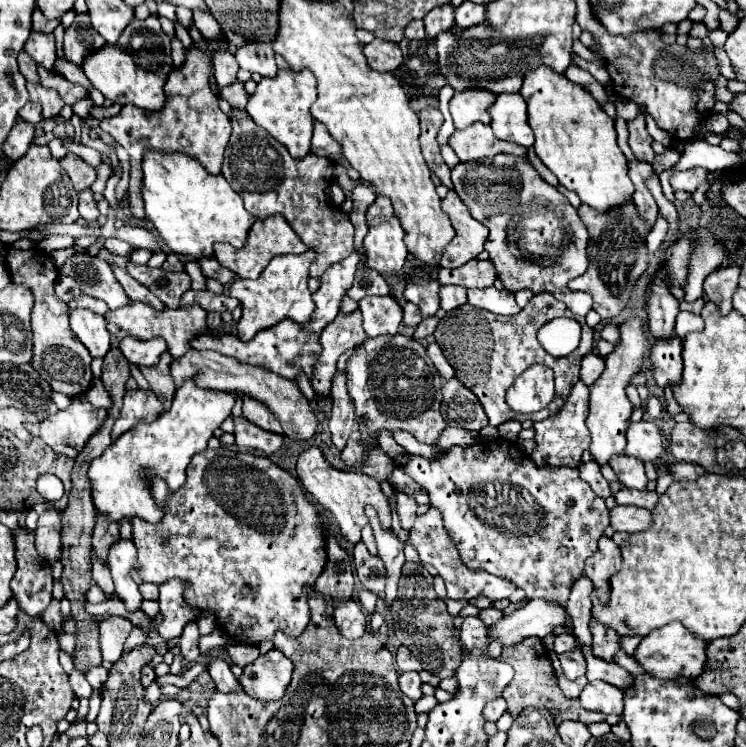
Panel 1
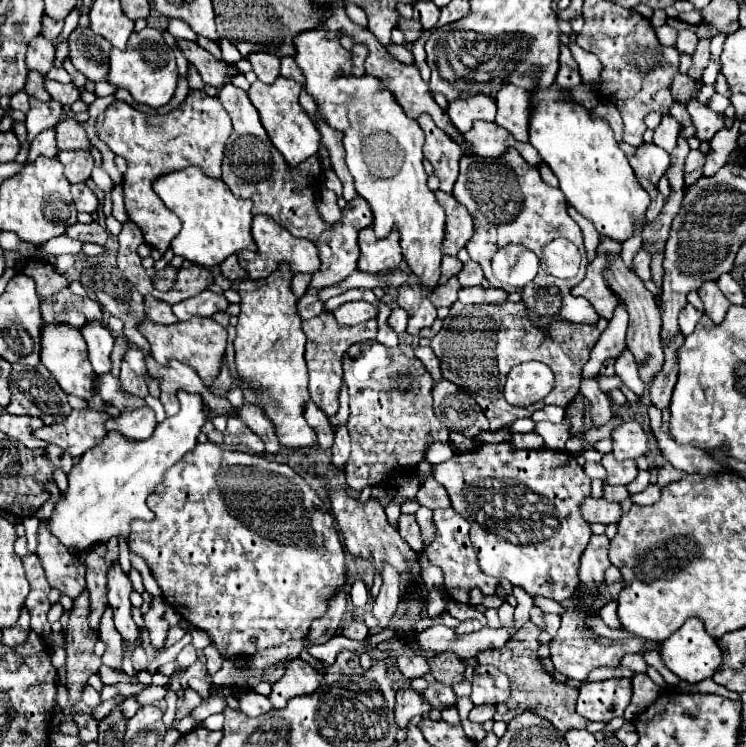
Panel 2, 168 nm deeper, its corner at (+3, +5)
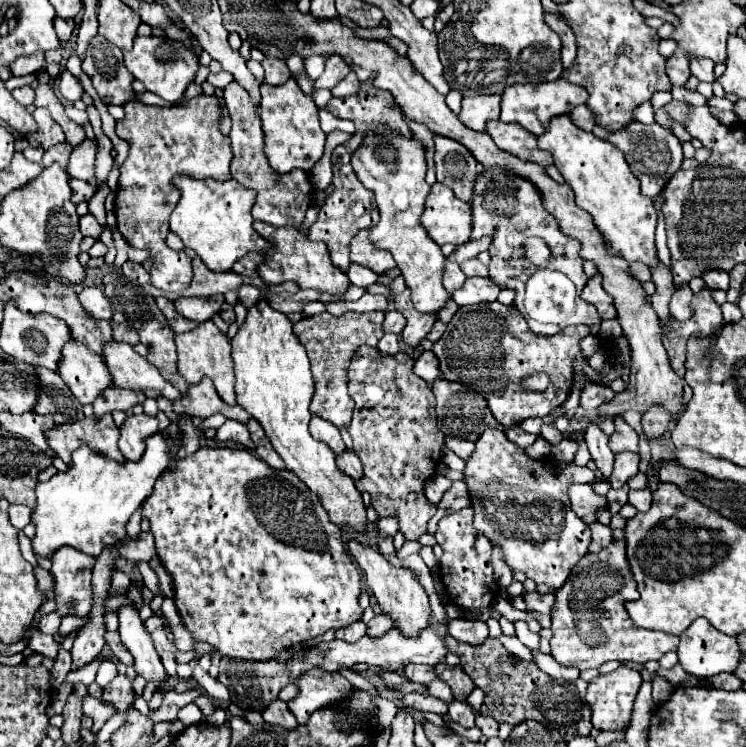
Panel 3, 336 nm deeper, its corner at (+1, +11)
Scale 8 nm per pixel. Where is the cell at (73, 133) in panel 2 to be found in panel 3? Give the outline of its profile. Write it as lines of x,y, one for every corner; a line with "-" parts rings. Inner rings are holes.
59,142
59,144
51,146
49,150
45,150
41,164
43,164
43,166
47,166
47,164
51,164
51,162
59,162
59,164
63,164
63,168
65,168
67,158
69,158
69,154
71,154
71,150
73,150
73,146
71,146
69,142

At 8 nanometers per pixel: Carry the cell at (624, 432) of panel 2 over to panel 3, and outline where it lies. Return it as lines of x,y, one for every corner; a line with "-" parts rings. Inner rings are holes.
615,416
615,432
613,436
609,436
609,448
617,454
623,450
629,452
639,452
639,438
635,434
635,430
623,420
623,416

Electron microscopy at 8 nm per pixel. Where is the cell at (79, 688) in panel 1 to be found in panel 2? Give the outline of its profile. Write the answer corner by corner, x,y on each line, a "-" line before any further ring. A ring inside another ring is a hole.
85,686
85,690
83,690
83,702
85,702
91,710
97,710
97,708
101,706
101,696
99,696
99,692
97,692
95,688

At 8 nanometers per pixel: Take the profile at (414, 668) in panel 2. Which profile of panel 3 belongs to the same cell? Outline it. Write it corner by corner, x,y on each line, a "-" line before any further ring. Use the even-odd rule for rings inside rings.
405,664
403,674
417,684
429,684
435,678
435,668
429,664

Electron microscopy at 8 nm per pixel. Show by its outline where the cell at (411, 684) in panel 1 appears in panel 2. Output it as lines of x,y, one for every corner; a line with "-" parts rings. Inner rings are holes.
407,684
405,690
399,690
397,692
397,702
395,702
395,724
397,728
407,728
409,726
409,720
413,716
419,716
423,712
429,712
429,704
423,702
421,694
413,692

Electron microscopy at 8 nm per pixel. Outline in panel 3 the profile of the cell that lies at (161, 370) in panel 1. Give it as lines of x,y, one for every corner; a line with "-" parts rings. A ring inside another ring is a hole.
203,378
199,384
189,384
187,392
173,400
173,412
177,414
189,414
189,416
199,416
199,418
209,418
213,414
223,414
225,418
233,418
239,420
243,424
247,424
249,416
243,408
239,408
239,404
229,406
227,402
223,402
219,398
219,394
215,392
215,386
211,384
209,378

